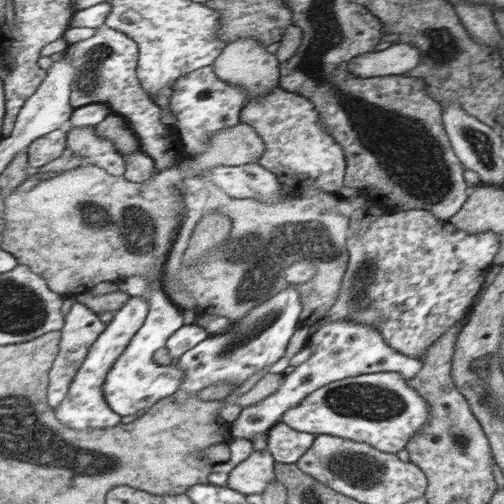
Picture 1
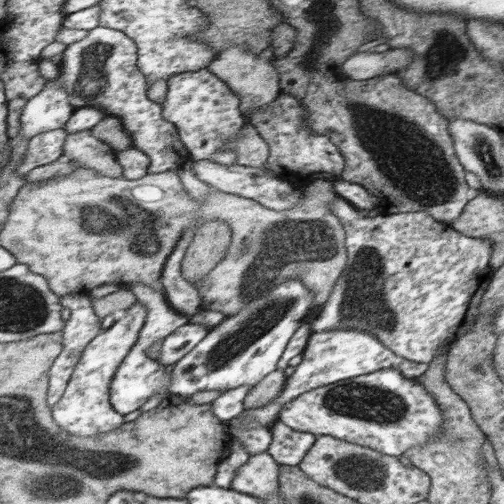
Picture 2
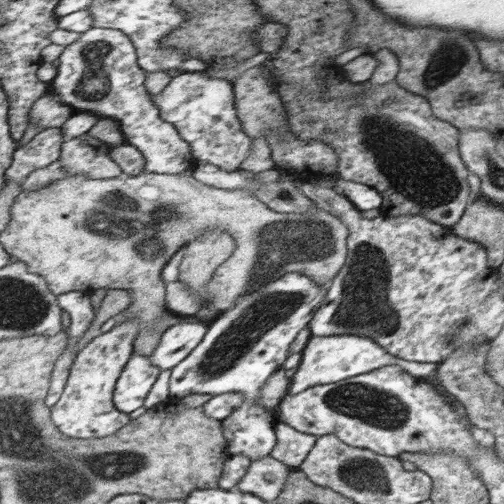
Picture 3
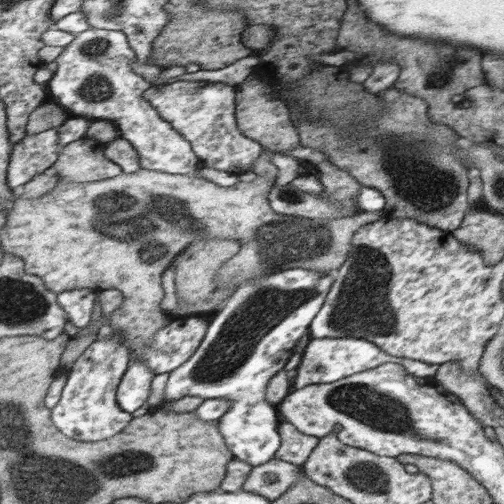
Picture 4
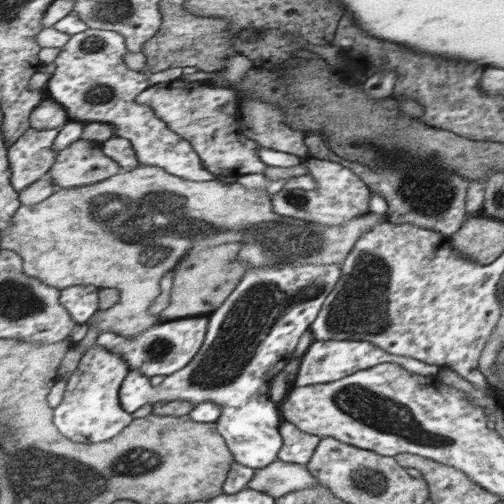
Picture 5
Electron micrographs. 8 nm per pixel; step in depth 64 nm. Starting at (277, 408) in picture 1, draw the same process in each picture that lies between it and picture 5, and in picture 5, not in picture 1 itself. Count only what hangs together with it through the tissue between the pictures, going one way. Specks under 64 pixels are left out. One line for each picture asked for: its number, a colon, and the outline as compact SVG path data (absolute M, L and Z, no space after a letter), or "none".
2: M329 328L323 332L311 332L307 346L303 350L303 360L295 366L295 372L291 376L287 376L285 380L285 388L281 390L281 394L277 398L273 398L269 404L261 406L261 408L247 408L245 414L241 414L241 424L233 426L235 420L231 422L233 430L257 430L257 428L269 428L271 424L275 424L279 420L279 412L283 406L291 404L293 400L297 400L297 396L323 388L327 384L335 384L339 380L347 380L347 378L355 378L355 376L363 376L363 374L371 374L371 372L379 372L379 370L399 370L403 372L409 380L419 378L429 364L417 364L417 362L409 362L401 356L395 356L375 334L369 334L365 330L357 330L357 328Z
3: M355 334L311 336L307 340L307 348L303 348L303 352L301 352L301 362L297 364L295 376L289 378L289 388L287 388L285 396L295 396L299 392L303 392L305 388L323 386L323 384L335 384L339 380L361 376L361 374L367 374L367 372L373 372L373 370L379 370L379 368L385 368L385 366L403 366L405 372L409 376L413 376L413 378L425 378L437 368L437 364L397 360L397 358L389 356L383 346L379 346L377 342L373 342L367 336L355 336Z
4: M309 338L309 344L305 346L301 354L299 366L295 366L295 378L291 380L291 390L301 390L307 386L319 386L319 384L333 384L337 380L349 378L359 372L373 370L383 364L401 364L411 376L415 378L433 378L437 372L437 364L425 364L417 360L407 360L407 358L395 358L387 356L377 344L363 340L363 338Z
5: M313 340L309 344L309 348L305 350L305 354L301 356L301 364L299 364L299 370L295 374L295 388L321 386L321 384L337 382L341 378L347 378L347 376L361 372L361 370L369 370L369 368L379 366L379 364L397 364L397 366L403 366L405 370L409 370L411 374L417 374L417 376L435 376L441 370L441 366L423 364L423 362L413 360L413 358L391 356L389 352L385 352L385 350L381 350L375 344L365 342L365 340Z

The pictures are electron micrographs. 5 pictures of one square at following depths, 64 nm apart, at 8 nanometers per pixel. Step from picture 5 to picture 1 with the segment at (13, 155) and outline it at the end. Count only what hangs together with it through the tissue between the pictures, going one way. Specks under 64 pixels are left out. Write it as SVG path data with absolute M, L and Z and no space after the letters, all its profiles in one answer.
M59 128L33 140L31 146L27 146L27 164L29 168L41 168L45 164L51 164L51 160L57 160L67 150L67 134Z

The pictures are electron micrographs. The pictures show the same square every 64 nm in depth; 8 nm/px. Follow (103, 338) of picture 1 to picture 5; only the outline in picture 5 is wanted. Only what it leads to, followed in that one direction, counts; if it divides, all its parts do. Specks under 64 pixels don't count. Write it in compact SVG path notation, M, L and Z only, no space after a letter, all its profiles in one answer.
M95 344L87 348L73 374L67 378L67 388L61 404L53 408L53 424L57 430L73 442L87 444L109 440L127 428L133 418L119 404L119 386L127 372L129 366L119 356L119 352L109 352L107 348L99 348Z

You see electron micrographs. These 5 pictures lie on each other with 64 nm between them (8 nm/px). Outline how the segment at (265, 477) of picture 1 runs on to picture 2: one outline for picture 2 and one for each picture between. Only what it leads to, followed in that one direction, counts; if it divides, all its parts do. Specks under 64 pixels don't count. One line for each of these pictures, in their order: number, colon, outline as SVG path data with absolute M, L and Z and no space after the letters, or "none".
2: M269 452L251 454L251 458L237 470L231 488L249 496L267 498L271 492L279 490L279 464Z

